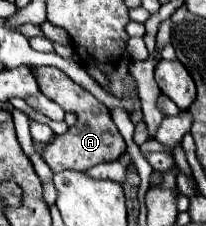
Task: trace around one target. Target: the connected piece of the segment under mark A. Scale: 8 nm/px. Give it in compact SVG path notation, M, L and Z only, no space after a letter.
M37 67L35 79L45 97L59 103L65 111L77 113L77 123L65 135L53 137L43 149L43 159L55 173L65 171L65 169L87 171L93 165L115 161L125 153L125 141L123 141L121 133L117 131L109 109L103 103L99 103L89 91L85 91L81 85L71 81L57 67Z

